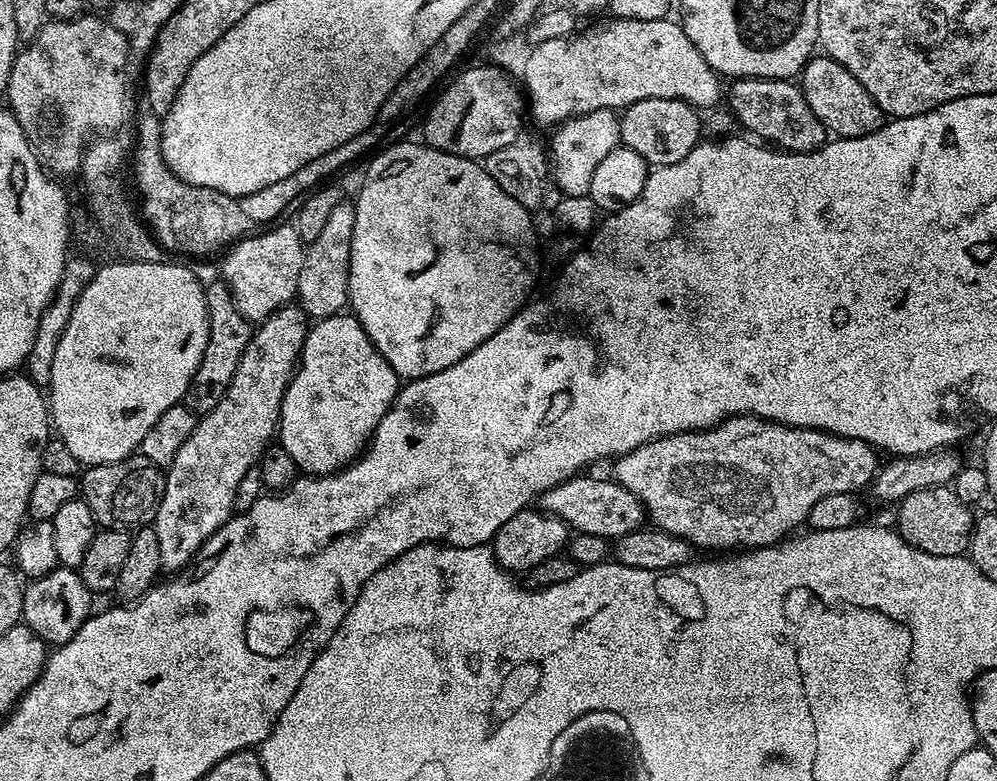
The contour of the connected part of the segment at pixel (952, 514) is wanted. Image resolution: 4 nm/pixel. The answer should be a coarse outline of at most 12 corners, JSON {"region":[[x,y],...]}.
{"region":[[951,487],[901,500],[895,531],[935,556],[969,551],[973,509]]}

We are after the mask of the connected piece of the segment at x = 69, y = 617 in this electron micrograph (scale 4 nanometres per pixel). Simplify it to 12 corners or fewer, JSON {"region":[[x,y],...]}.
{"region":[[58,566],[24,588],[23,623],[45,645],[93,615],[79,571]]}

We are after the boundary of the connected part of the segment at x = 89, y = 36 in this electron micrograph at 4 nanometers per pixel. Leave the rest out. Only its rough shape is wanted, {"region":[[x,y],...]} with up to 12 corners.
{"region":[[100,14],[49,19],[17,51],[24,120],[124,116],[129,37]]}

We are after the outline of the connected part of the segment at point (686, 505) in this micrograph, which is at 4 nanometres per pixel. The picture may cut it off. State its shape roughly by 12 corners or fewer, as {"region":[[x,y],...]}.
{"region":[[761,416],[615,461],[697,549],[779,544],[877,449]]}

